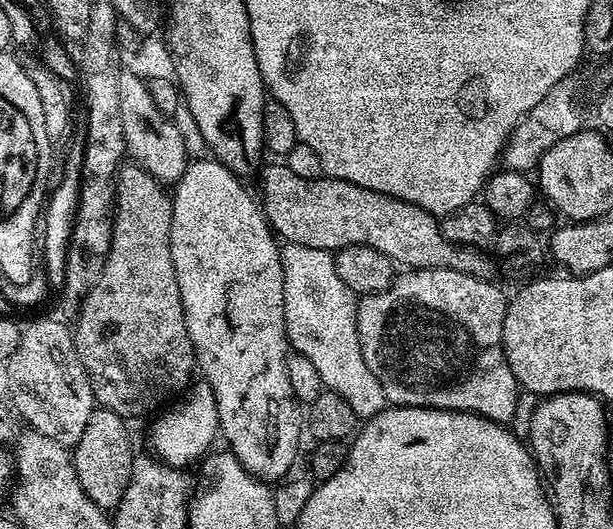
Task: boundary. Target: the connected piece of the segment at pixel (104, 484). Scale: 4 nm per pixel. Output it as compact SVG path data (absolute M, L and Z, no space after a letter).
M104 408L94 409L91 420L87 420L87 428L83 428L83 436L79 436L77 445L72 447L73 467L79 476L79 484L83 492L100 510L112 512L123 500L123 492L129 487L133 475L133 442L129 439L126 419L115 412Z

